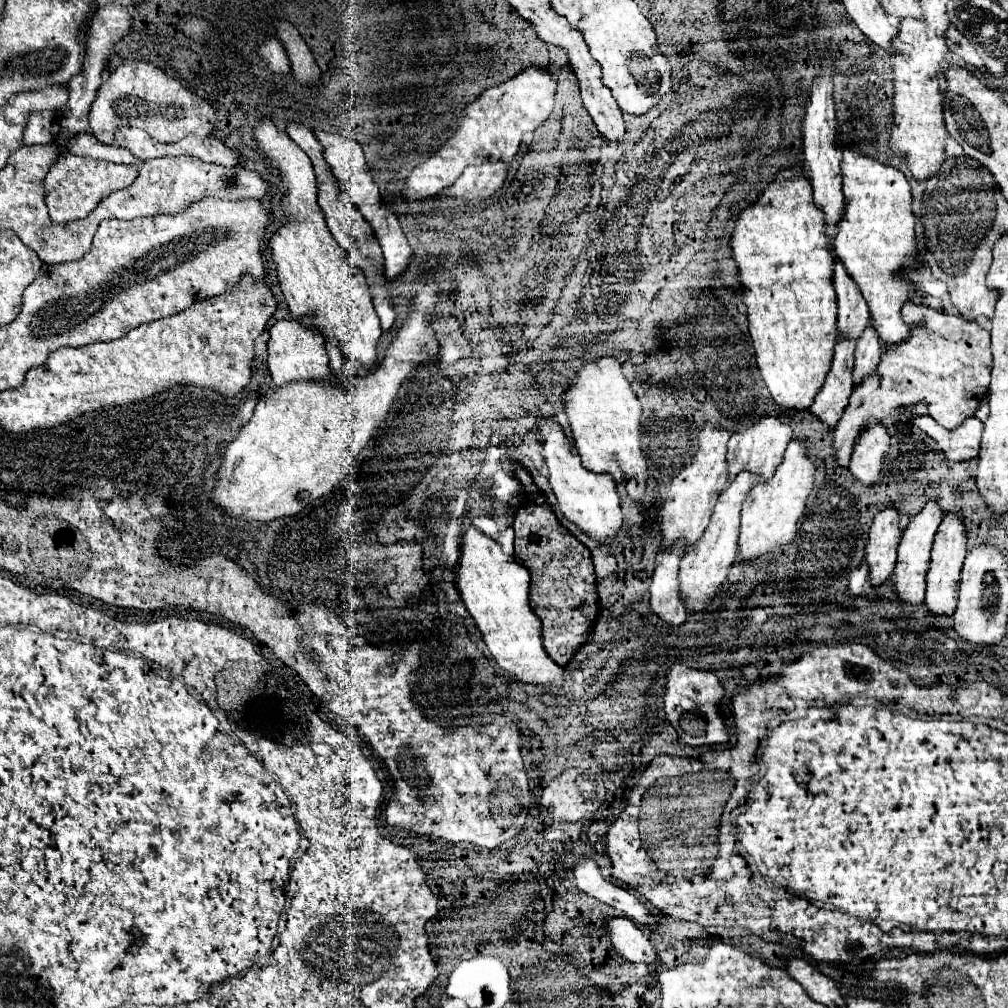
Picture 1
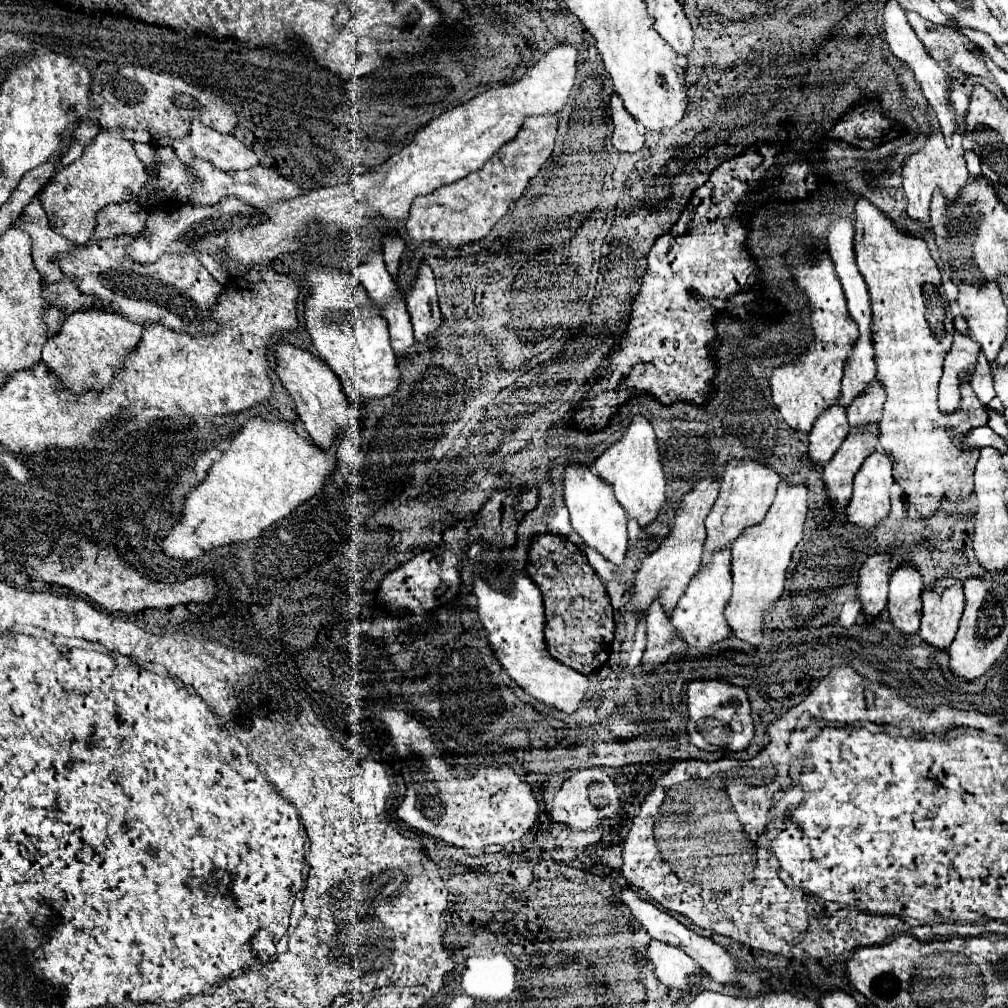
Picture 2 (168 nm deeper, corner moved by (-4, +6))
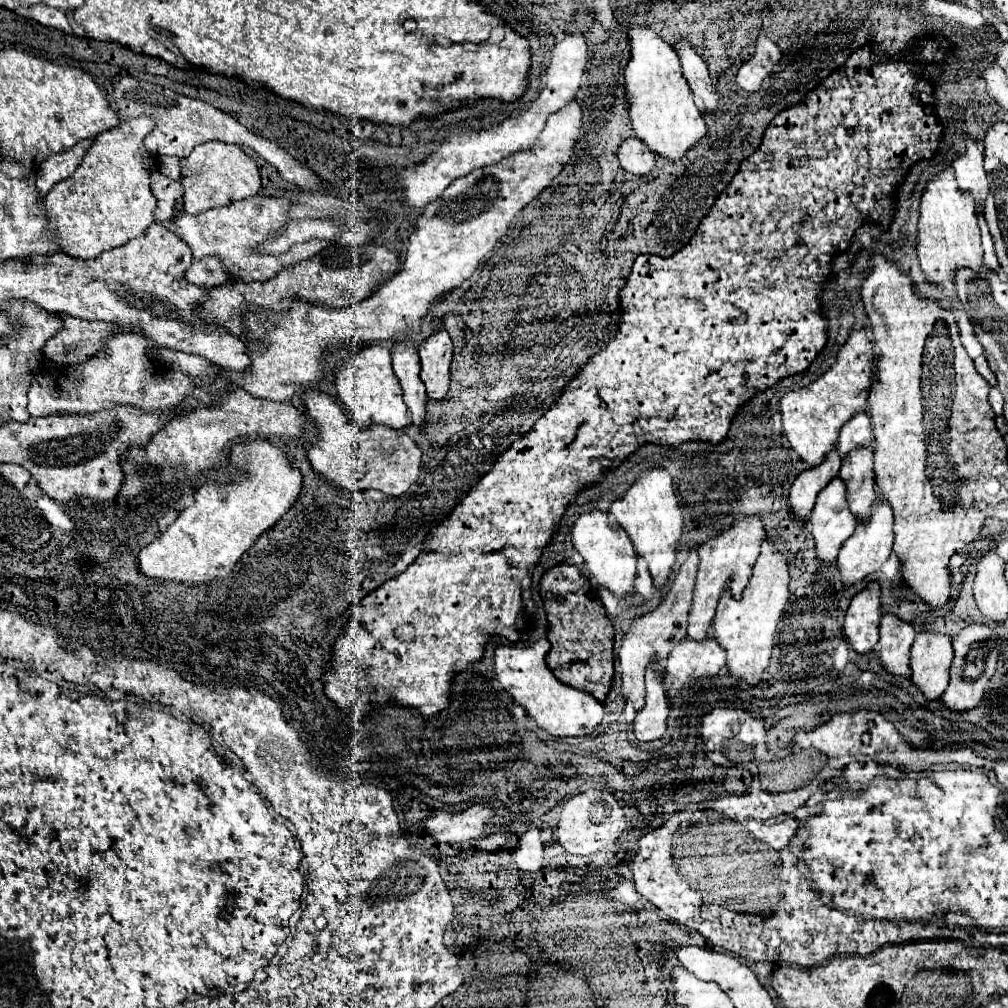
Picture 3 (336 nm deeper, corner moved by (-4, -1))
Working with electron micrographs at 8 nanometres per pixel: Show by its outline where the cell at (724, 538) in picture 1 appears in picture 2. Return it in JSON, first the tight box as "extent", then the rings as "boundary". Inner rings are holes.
{"extent":[672,548,730,650],"boundary":[[[724,548],[722,552],[716,552],[712,556],[710,564],[704,564],[700,568],[700,572],[694,576],[684,596],[680,598],[678,608],[674,610],[672,616],[676,636],[684,640],[688,646],[696,646],[698,650],[708,650],[712,644],[728,638],[730,628],[726,628],[726,620],[722,616],[728,596],[730,596],[730,548]]]}

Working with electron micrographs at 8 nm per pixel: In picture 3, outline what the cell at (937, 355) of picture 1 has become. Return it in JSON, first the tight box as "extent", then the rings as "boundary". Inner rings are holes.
{"extent":[810,477,856,561],"boundary":[[[834,477],[816,499],[810,515],[810,529],[816,539],[816,553],[824,561],[836,561],[838,549],[856,527],[854,515],[846,503],[846,483]]]}

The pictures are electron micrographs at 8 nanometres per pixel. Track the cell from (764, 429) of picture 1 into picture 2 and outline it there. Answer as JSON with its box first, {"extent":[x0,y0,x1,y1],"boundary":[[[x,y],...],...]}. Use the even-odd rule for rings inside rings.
{"extent":[704,460,780,556],"boundary":[[[732,460],[728,464],[716,504],[712,506],[706,518],[706,542],[704,542],[706,556],[730,546],[744,528],[752,524],[760,524],[764,520],[768,508],[772,506],[778,482],[780,482],[780,476],[774,470],[760,466],[754,460]]]}

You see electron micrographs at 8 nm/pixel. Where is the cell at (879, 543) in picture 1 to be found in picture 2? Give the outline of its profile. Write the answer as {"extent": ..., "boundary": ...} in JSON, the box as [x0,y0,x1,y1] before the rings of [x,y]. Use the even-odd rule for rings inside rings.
{"extent":[858,554,892,618],"boundary":[[[874,554],[866,560],[866,564],[862,564],[858,576],[858,600],[864,616],[876,618],[886,608],[890,574],[892,562],[888,554]]]}

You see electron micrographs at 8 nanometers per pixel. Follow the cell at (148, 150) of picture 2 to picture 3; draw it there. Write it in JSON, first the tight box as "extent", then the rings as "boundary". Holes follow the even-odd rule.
{"extent":[150,167,184,223],"boundary":[[[152,167],[150,169],[150,189],[152,189],[152,195],[156,197],[156,209],[154,209],[156,223],[168,221],[172,217],[174,201],[184,195],[180,181],[172,181],[170,177],[164,177],[158,167]]]}

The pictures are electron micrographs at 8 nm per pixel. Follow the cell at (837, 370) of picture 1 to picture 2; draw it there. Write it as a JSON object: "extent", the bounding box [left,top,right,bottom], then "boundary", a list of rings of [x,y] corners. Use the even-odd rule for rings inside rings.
{"extent":[810,404,850,468],"boundary":[[[834,404],[834,408],[826,410],[814,424],[810,432],[810,462],[812,468],[824,468],[836,450],[842,446],[844,438],[848,436],[850,426],[846,420],[846,408]]]}

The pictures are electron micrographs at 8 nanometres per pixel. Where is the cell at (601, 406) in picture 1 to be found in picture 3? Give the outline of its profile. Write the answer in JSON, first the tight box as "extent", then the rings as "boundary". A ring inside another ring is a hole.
{"extent":[610,465,682,587],"boundary":[[[660,465],[642,471],[638,479],[626,489],[626,493],[620,499],[612,501],[610,513],[614,515],[616,523],[628,531],[636,553],[646,559],[654,585],[662,587],[676,561],[674,551],[682,535],[682,513],[668,471]]]}

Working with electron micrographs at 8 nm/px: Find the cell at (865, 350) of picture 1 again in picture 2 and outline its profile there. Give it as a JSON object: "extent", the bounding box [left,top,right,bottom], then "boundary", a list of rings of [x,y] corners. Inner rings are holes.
{"extent":[848,380,886,428],"boundary":[[[874,380],[874,384],[870,384],[870,388],[862,396],[858,396],[854,400],[854,404],[850,404],[850,408],[848,408],[848,424],[850,424],[850,428],[878,426],[880,418],[882,418],[882,406],[884,406],[884,402],[886,402],[886,392],[882,392],[882,386],[876,384],[876,380]]]}

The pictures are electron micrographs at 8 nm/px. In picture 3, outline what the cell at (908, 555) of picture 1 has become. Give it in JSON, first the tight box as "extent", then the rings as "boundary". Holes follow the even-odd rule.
{"extent":[878,613,916,677],"boundary":[[[884,613],[880,621],[880,641],[878,655],[882,665],[894,673],[910,677],[910,647],[914,641],[916,629],[912,623],[900,619],[894,613]]]}

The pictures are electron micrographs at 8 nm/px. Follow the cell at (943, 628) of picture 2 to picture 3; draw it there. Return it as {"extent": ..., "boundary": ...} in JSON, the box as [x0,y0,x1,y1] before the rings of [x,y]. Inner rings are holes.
{"extent":[912,631,954,699],"boundary":[[[920,631],[912,643],[912,681],[924,691],[926,699],[940,699],[948,687],[948,669],[952,665],[954,647],[950,635],[936,631]]]}

